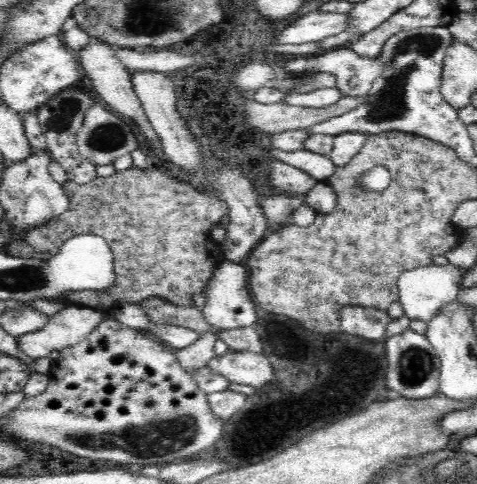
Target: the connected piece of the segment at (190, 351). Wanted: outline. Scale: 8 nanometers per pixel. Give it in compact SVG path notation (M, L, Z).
M211 331L203 332L192 346L187 346L176 351L178 363L188 372L204 368L204 366L207 366L216 358L214 345L218 338L219 335Z

